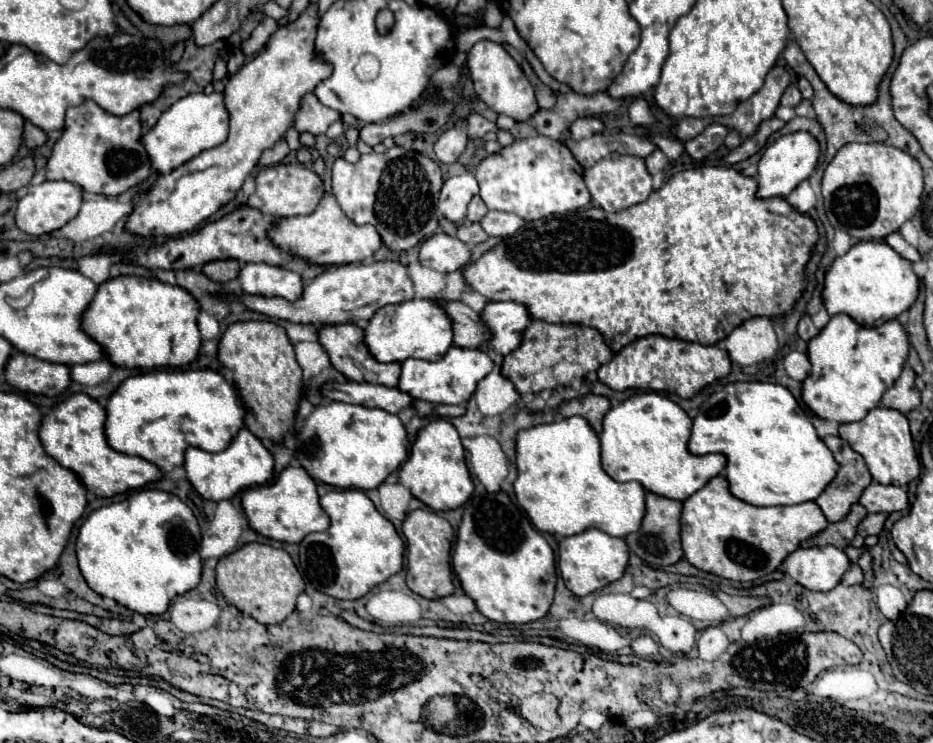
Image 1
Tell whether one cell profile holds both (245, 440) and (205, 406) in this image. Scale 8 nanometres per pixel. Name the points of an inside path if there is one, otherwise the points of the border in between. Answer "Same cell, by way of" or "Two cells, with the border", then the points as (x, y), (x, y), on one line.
Two cells, with the border (183, 466), (185, 453), (188, 448), (196, 447), (213, 453), (222, 452), (232, 443), (236, 434), (245, 427)

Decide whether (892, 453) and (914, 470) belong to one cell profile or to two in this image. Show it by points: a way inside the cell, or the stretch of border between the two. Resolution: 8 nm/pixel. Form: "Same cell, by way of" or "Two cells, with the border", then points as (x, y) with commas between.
Same cell, by way of (903, 463)

